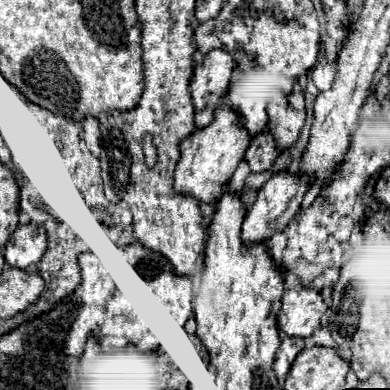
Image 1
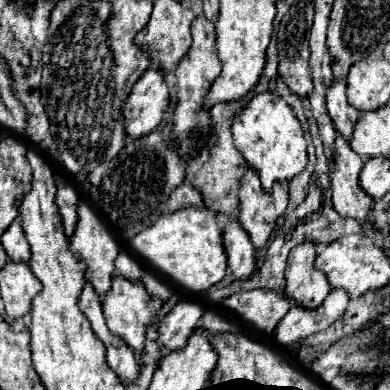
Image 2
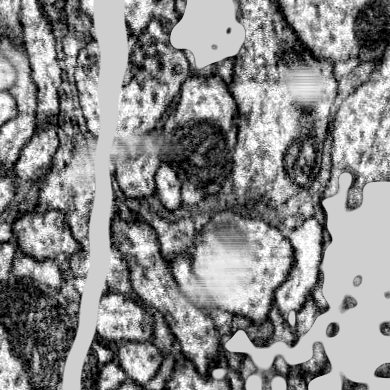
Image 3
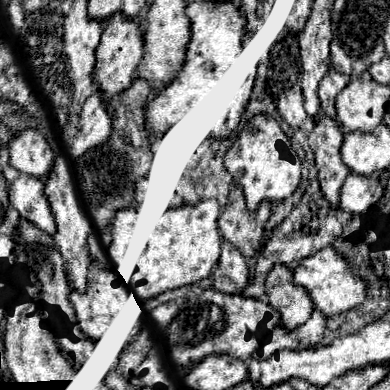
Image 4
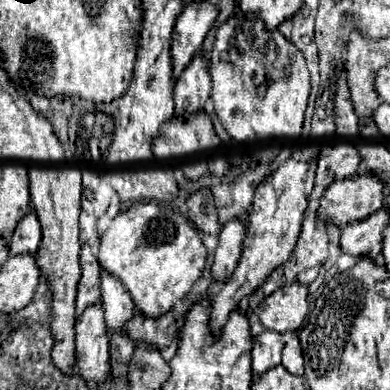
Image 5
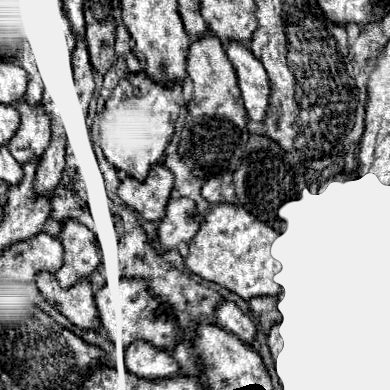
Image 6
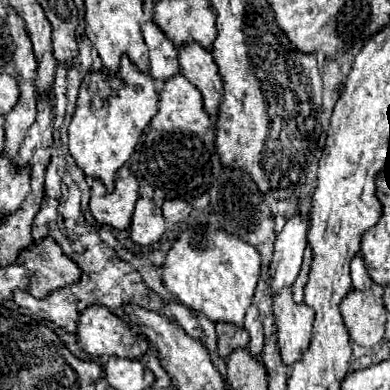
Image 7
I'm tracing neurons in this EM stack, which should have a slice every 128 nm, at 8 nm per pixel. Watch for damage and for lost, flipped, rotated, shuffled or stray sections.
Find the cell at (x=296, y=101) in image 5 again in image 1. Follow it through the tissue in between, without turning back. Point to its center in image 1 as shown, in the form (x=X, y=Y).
(x=271, y=25)

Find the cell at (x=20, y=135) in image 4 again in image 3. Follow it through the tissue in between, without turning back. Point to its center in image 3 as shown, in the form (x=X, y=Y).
(x=306, y=240)

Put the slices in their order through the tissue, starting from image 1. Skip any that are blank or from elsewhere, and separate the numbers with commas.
1, 5, 3, 7, 6, 2, 4

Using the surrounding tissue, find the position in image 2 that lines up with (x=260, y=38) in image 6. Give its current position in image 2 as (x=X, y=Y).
(x=151, y=39)

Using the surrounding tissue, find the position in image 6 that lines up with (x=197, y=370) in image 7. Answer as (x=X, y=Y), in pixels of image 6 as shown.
(x=224, y=353)

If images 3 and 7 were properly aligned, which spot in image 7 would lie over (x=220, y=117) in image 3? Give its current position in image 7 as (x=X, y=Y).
(x=195, y=133)

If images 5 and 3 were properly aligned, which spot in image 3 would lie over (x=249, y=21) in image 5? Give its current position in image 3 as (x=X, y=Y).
(x=155, y=14)

